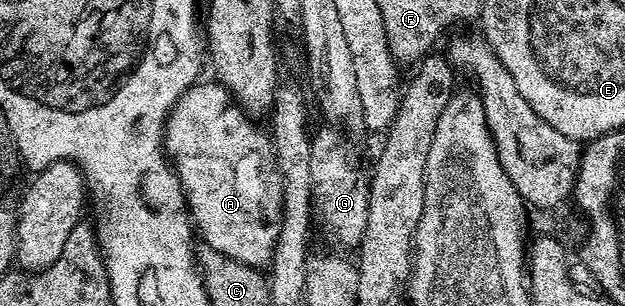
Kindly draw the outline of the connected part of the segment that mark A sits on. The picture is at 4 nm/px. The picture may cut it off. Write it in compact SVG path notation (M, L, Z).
M200 81L170 111L166 119L164 150L182 183L186 205L201 242L216 249L216 253L224 253L224 257L232 257L249 267L266 269L278 250L282 228L282 174L278 171L273 138L267 132L265 135L258 131L254 123L257 122L221 83Z

